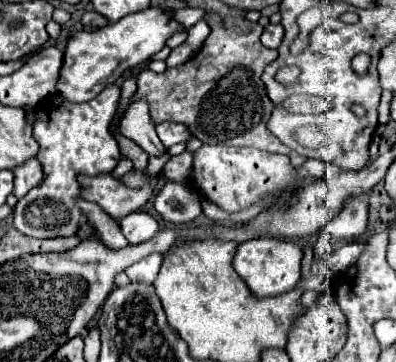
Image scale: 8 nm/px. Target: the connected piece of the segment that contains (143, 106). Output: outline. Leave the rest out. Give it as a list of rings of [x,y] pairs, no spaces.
[[[138,98],[130,104],[124,118],[120,120],[120,134],[134,140],[138,146],[142,146],[150,156],[164,154],[164,146],[154,130],[154,122],[150,120],[150,106],[148,100]]]

